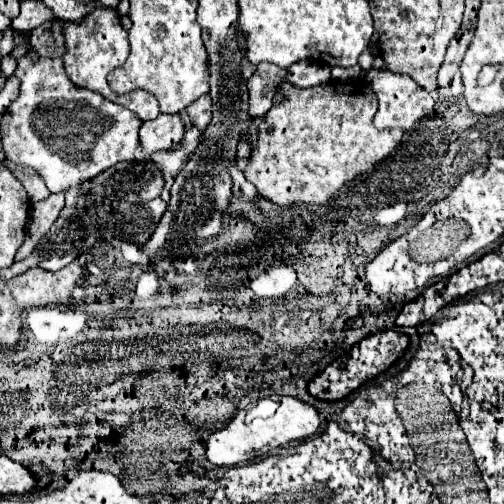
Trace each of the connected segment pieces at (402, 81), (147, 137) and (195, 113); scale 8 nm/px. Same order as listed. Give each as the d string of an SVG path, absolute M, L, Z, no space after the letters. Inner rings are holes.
M370 70L366 74L366 82L370 82L370 86L374 88L374 92L376 92L378 100L380 100L378 112L374 116L374 124L380 130L384 130L384 128L404 128L408 132L408 130L412 130L416 126L418 120L426 118L434 108L434 100L430 96L430 92L424 92L424 88L420 88L410 76Z
M160 114L156 120L144 122L140 128L140 142L144 156L160 150L172 150L184 138L184 122L176 114Z
M208 94L200 96L192 106L186 108L188 116L190 116L190 122L198 128L198 130L204 130L210 120L212 120L212 98Z

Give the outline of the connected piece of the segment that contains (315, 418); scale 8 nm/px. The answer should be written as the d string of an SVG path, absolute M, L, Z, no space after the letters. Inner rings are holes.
M280 396L278 402L272 398L266 398L254 406L248 406L248 410L238 412L228 422L228 426L224 426L222 430L206 438L206 444L204 444L206 460L216 466L240 466L292 440L304 440L314 436L318 432L318 426L320 426L318 412L312 406L300 402L298 398Z

